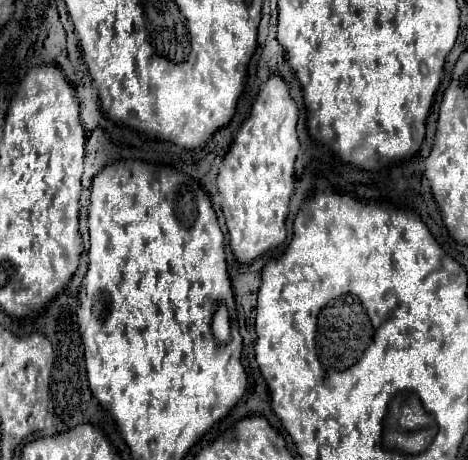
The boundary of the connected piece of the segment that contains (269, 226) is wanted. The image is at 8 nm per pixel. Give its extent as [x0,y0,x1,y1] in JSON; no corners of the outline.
[217,76,299,264]

